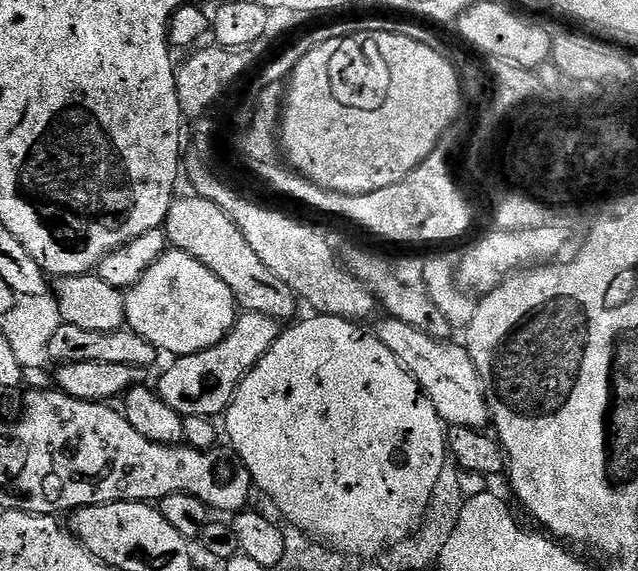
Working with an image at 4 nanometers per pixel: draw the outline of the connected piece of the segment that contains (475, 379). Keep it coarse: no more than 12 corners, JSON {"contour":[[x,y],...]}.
{"contour":[[390,316],[373,332],[448,427],[486,427],[470,352]]}

